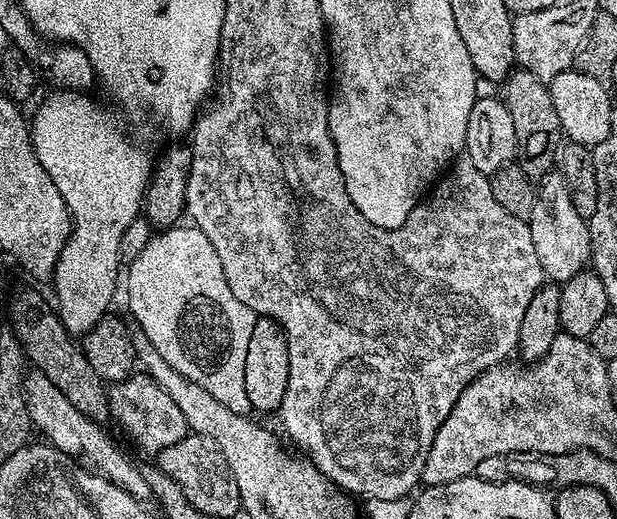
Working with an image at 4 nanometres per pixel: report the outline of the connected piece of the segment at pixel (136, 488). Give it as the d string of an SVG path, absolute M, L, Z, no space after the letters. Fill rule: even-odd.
M33 369L27 370L23 381L23 393L33 430L37 434L39 431L43 435L39 436L49 446L60 449L60 453L69 457L71 463L76 463L112 481L112 485L124 489L132 497L143 501L151 498L148 481L144 481L139 464L137 462L134 464L114 444L113 439L104 431L106 429L101 424L93 423L88 417L84 417L84 413L80 413L80 409L76 409L76 405L72 405L72 401L68 401L68 397L64 397L64 393L60 393L60 389L56 389L56 385L52 385L52 381L44 377L44 373Z

